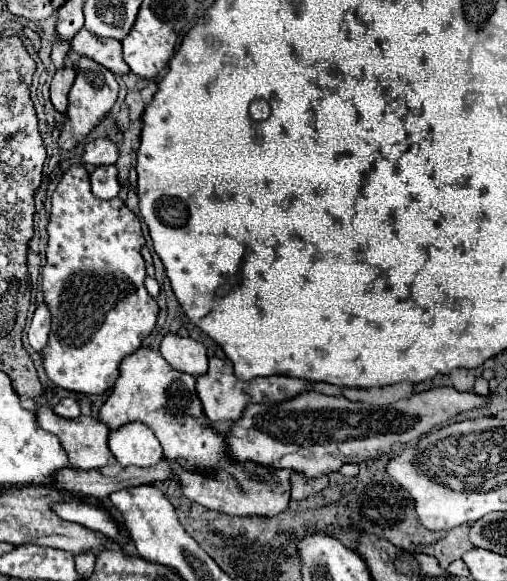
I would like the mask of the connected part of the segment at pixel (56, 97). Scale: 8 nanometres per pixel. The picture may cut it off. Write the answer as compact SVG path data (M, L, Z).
M59 69L55 75L53 75L53 81L51 81L51 103L53 107L59 111L59 113L65 113L69 101L69 91L71 91L71 85L75 81L75 71L73 69Z

